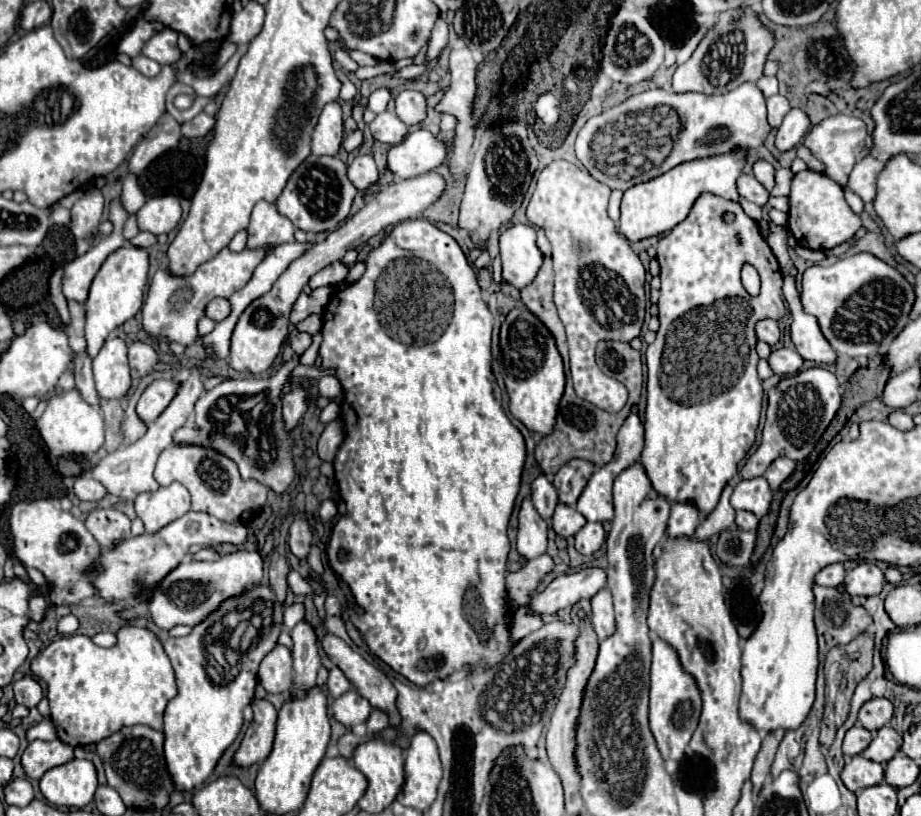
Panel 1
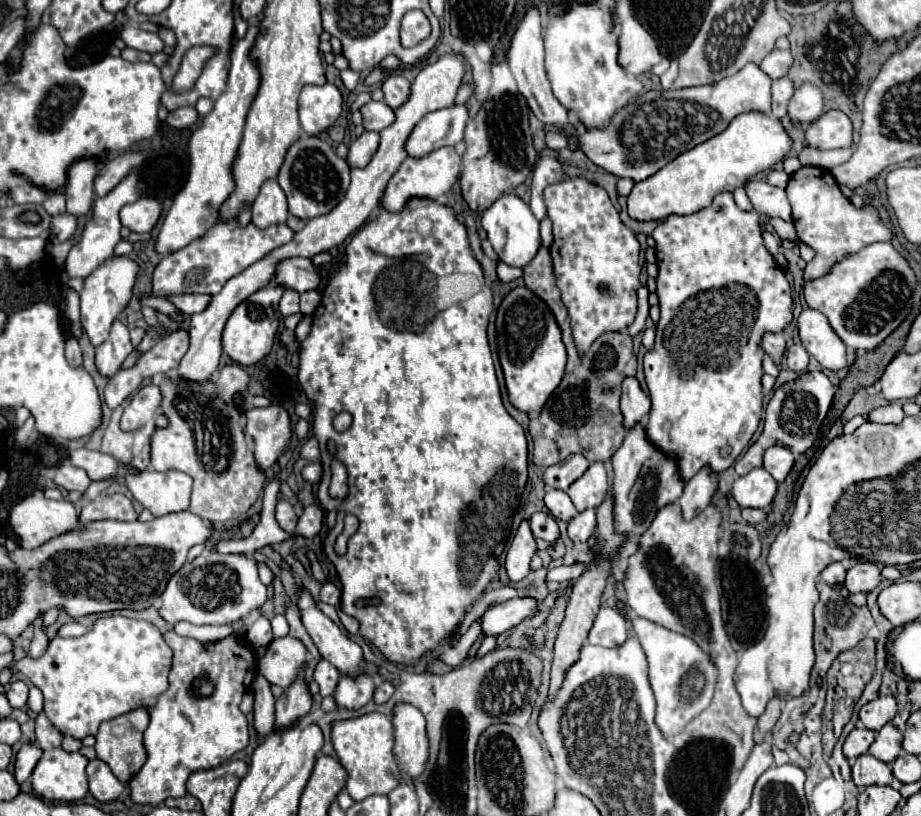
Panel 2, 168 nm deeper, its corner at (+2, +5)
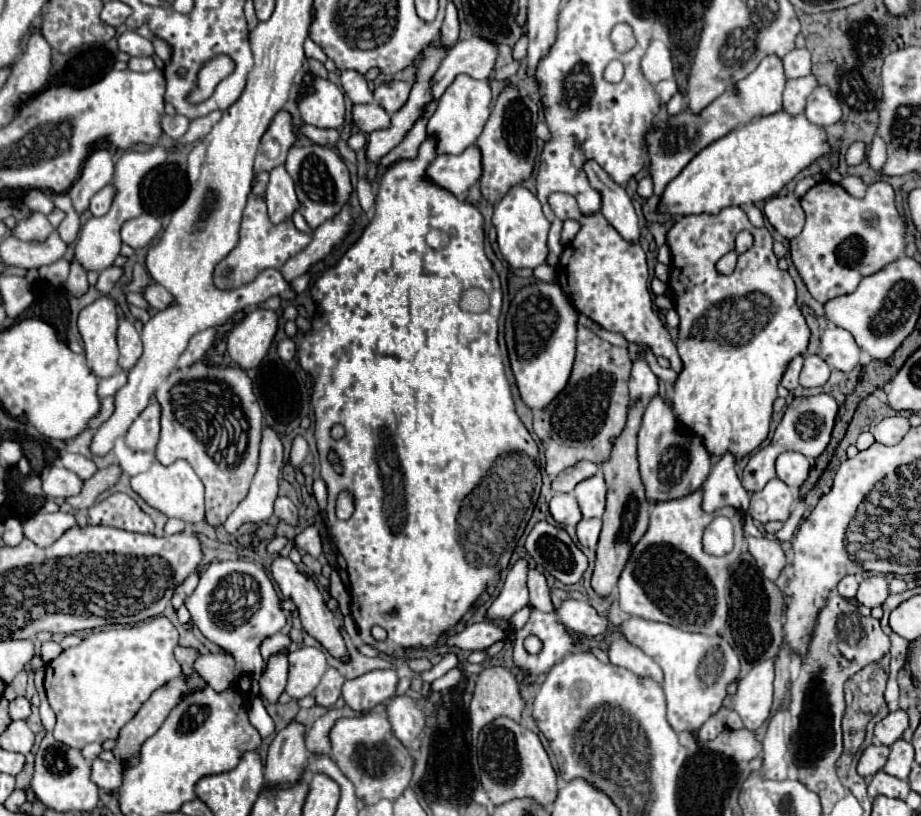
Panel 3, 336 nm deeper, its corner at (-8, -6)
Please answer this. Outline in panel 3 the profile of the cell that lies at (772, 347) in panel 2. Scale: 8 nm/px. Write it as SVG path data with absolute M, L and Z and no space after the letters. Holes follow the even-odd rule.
M801 355L795 357L795 359L789 363L789 367L787 367L785 375L783 375L783 381L781 381L781 385L783 385L787 391L793 391L793 389L799 387L801 367L803 367L803 357L801 357Z

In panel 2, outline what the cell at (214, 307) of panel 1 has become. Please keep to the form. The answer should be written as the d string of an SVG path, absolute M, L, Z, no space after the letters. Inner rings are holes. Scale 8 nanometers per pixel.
M179 294L169 298L183 314L197 314L207 308L207 302L211 302L209 294Z

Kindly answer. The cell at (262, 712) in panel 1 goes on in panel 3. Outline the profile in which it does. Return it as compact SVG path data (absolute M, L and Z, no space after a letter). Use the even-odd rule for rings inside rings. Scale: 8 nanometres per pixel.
M273 653L267 659L267 669L259 681L259 687L261 687L261 695L265 699L269 699L271 703L275 703L279 699L281 691L285 689L287 667L289 667L289 661L287 661L285 653Z

